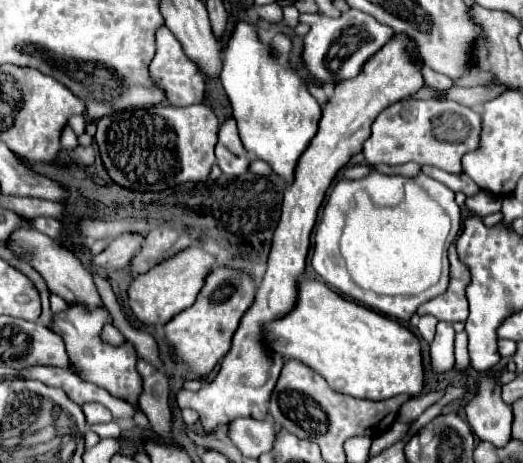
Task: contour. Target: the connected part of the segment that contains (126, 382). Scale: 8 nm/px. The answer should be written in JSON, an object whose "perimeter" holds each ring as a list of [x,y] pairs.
{"perimeter":[[[70,304],[64,312],[58,312],[52,316],[50,330],[62,336],[68,356],[70,356],[70,368],[84,380],[92,382],[104,390],[108,390],[114,398],[120,398],[124,402],[136,404],[138,402],[138,392],[142,392],[142,376],[136,370],[138,362],[138,352],[132,342],[112,346],[102,340],[102,328],[106,324],[114,324],[112,314],[108,312],[106,306],[88,310],[86,304]]]}

